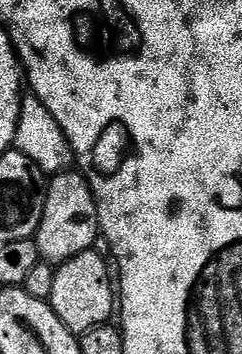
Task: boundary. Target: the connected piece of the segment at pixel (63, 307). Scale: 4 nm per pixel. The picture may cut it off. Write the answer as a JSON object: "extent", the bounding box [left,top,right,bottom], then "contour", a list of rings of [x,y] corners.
{"extent":[48,250,116,334],"contour":[[[91,250],[84,254],[76,254],[76,258],[57,265],[48,303],[55,314],[75,334],[84,333],[92,326],[107,323],[113,317],[110,316],[113,312],[115,315],[116,284],[112,279],[111,265],[107,257],[103,256],[98,253],[98,250]]]}

